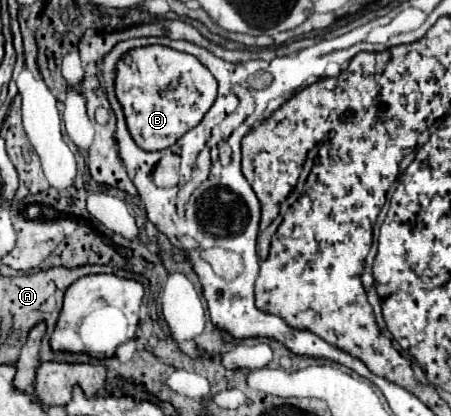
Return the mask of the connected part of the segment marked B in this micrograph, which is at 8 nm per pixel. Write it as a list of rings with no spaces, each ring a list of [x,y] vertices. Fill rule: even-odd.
[[[145,46],[119,60],[115,92],[135,144],[153,152],[173,146],[185,132],[203,120],[217,98],[217,82],[195,56],[165,46]],[[175,78],[179,86],[169,90],[169,82]]]

